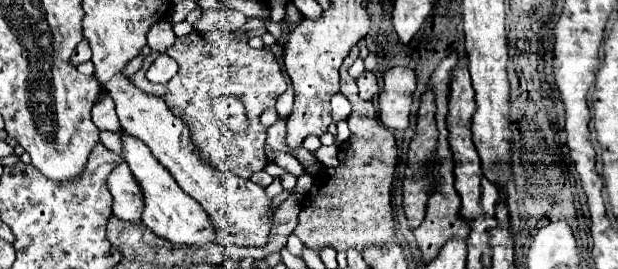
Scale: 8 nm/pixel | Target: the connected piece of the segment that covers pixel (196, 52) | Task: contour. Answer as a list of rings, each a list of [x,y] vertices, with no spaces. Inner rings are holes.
[[[249,18],[239,32],[191,32],[189,36],[177,38],[177,42],[167,50],[167,54],[179,64],[179,72],[167,84],[153,84],[145,78],[147,68],[159,56],[157,50],[151,50],[151,54],[143,62],[143,68],[131,76],[135,86],[141,86],[141,90],[149,94],[161,96],[179,118],[191,124],[193,142],[197,142],[197,148],[199,152],[203,152],[203,158],[215,164],[221,172],[233,172],[243,178],[251,178],[253,172],[263,170],[267,162],[267,156],[263,152],[267,128],[261,124],[259,116],[265,108],[275,106],[277,96],[287,90],[281,66],[275,56],[269,50],[251,48],[243,38],[247,30],[261,28],[261,23],[265,23],[261,20],[264,19]],[[223,94],[235,94],[247,106],[251,126],[247,128],[247,134],[243,138],[235,138],[227,124],[219,122],[211,114],[211,100]]]

